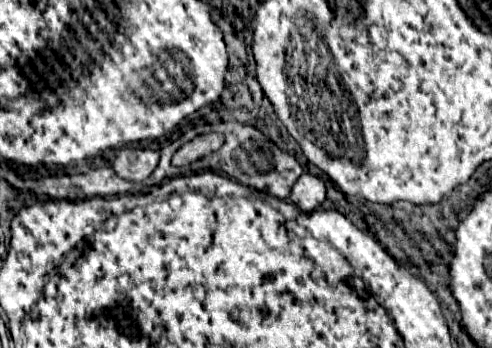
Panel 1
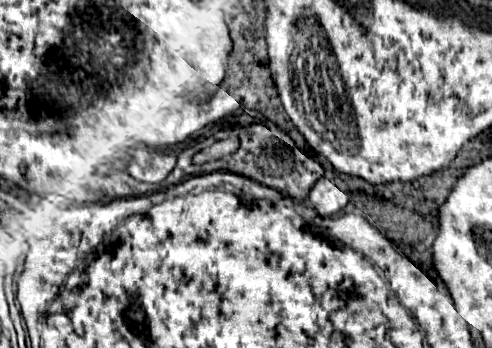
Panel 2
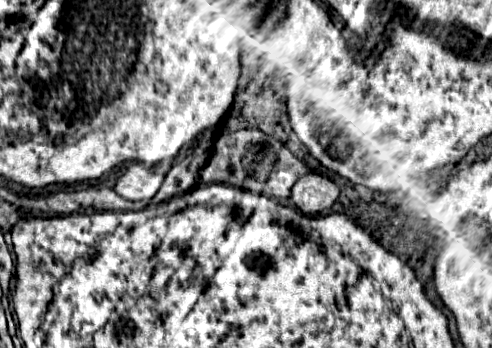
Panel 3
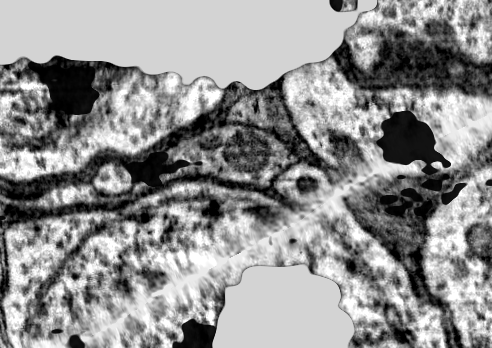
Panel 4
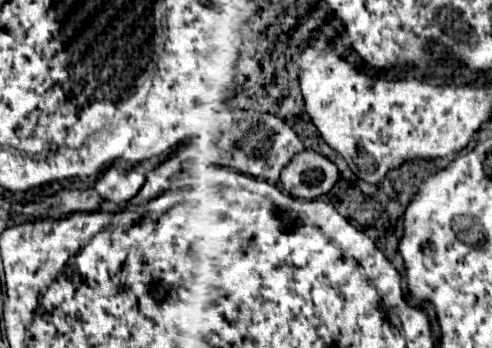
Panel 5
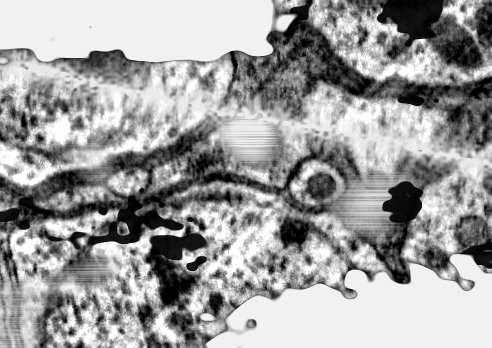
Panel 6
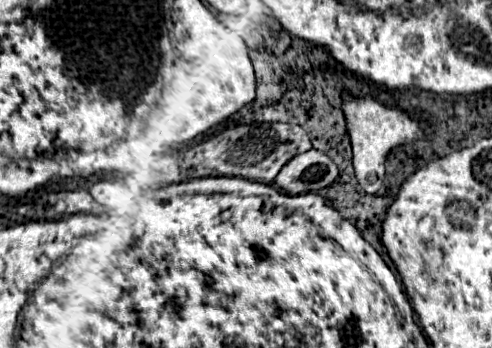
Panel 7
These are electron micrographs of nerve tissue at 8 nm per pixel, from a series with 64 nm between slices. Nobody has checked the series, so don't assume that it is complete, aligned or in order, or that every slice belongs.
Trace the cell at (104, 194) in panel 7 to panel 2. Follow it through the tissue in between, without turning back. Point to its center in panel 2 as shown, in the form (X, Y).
(150, 167)

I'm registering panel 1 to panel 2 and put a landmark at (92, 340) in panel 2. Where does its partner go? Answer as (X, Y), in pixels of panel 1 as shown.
(76, 343)

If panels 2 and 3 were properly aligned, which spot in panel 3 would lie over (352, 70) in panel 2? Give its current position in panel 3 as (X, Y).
(346, 85)

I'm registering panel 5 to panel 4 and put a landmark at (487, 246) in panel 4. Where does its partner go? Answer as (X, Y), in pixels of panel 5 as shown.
(477, 240)

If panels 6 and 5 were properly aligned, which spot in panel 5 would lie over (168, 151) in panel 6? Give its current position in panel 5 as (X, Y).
(158, 159)

